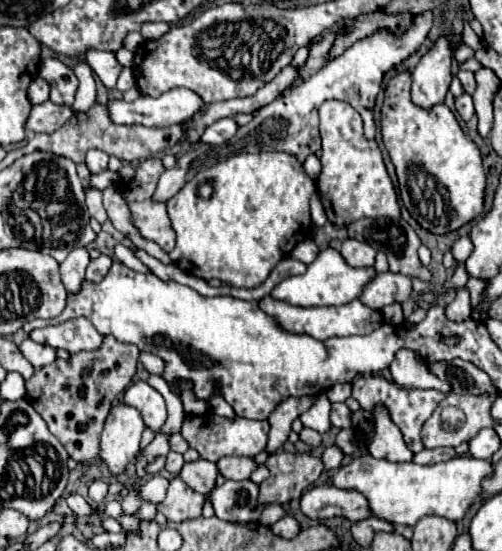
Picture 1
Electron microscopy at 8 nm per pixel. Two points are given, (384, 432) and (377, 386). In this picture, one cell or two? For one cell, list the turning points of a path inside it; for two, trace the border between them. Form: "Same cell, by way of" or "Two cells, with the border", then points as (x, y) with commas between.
Two cells, with the border (371, 412), (374, 406), (378, 404), (385, 405), (389, 410), (393, 423), (401, 430), (405, 443), (416, 454)

